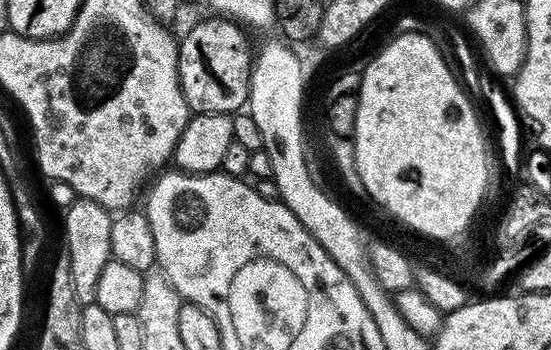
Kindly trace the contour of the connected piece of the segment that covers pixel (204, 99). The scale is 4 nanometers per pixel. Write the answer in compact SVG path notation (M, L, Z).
M231 18L211 19L194 25L179 41L177 73L180 75L182 94L193 113L235 114L248 102L254 48L248 45L249 33L237 21Z

